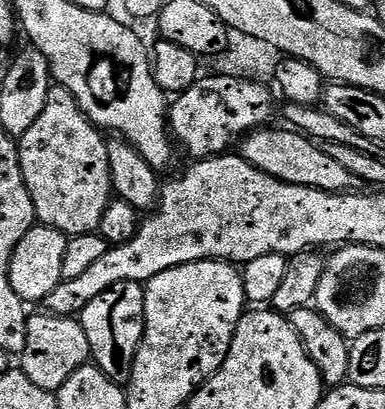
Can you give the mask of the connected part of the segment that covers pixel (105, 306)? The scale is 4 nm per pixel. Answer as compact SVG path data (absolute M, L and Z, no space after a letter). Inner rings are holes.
M140 281L115 283L99 299L91 299L79 315L83 331L87 331L87 343L92 364L115 384L125 387L135 367L135 355L145 334L145 287Z

